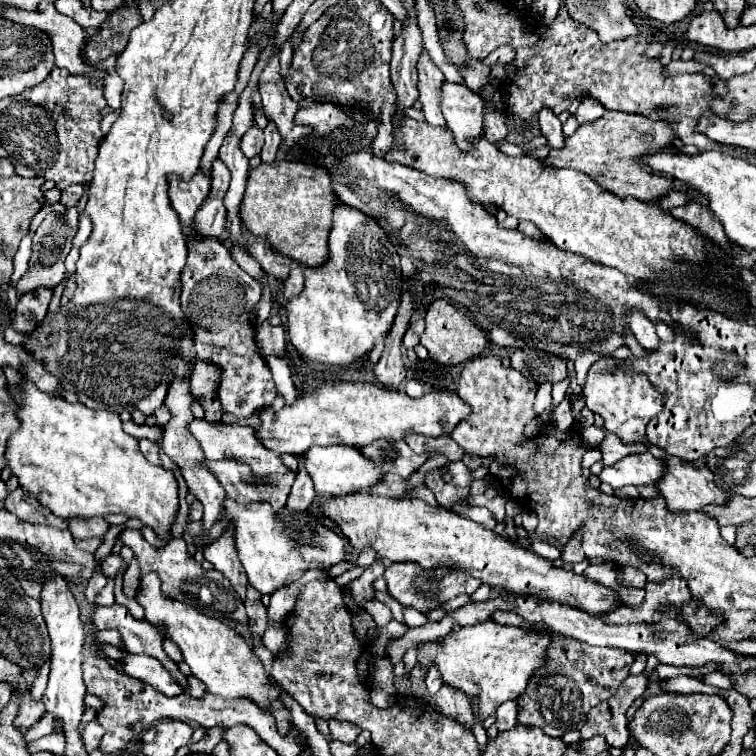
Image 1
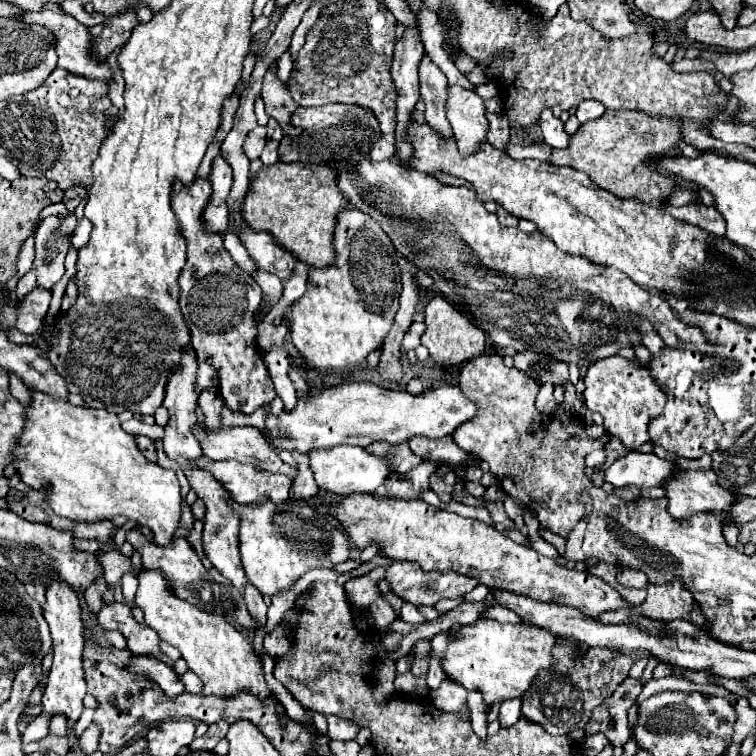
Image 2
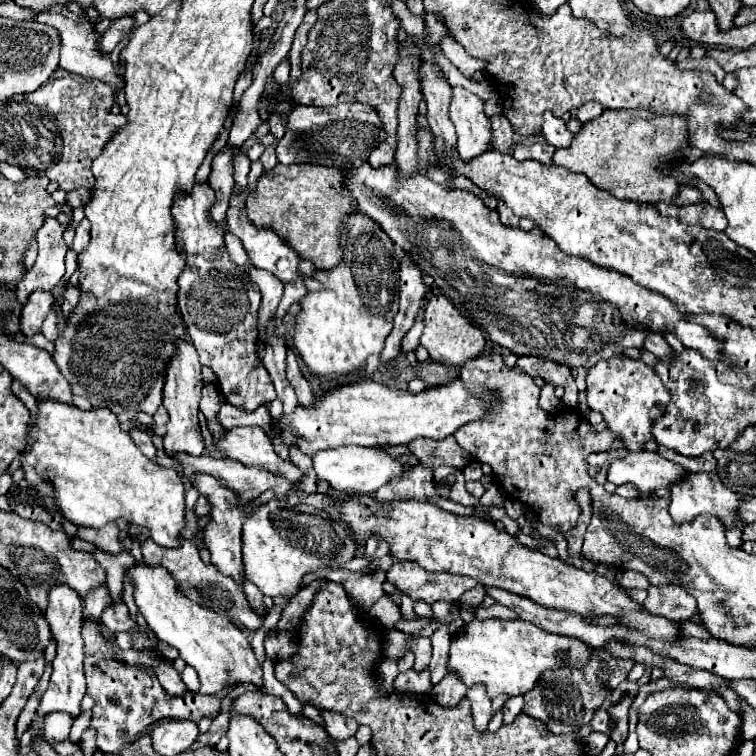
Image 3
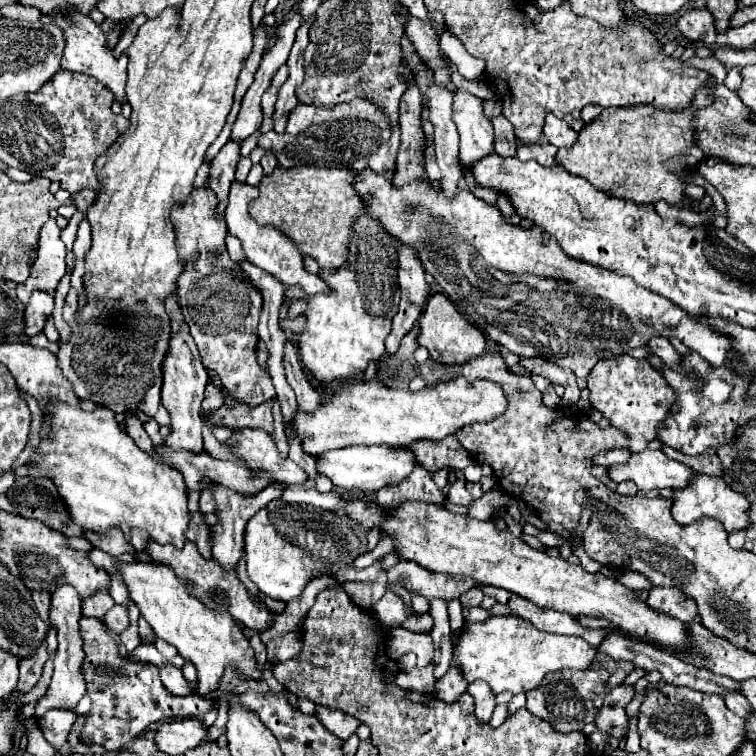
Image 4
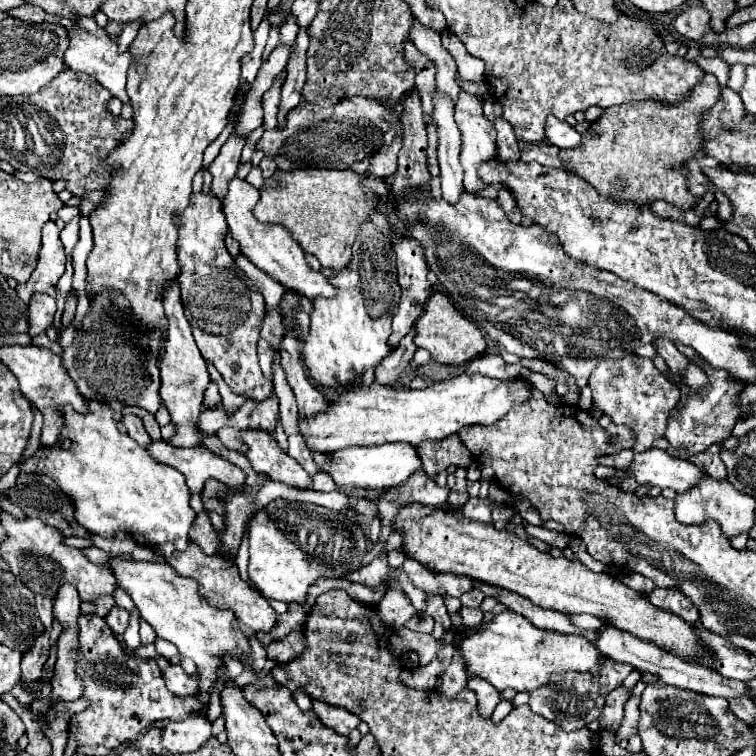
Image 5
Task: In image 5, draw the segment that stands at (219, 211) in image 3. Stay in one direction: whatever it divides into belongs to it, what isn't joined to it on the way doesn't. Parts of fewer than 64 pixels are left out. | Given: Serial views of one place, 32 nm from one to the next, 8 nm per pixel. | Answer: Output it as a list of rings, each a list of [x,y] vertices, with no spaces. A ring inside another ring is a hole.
[[[232,134],[208,168],[212,174],[212,192],[216,192],[220,198],[224,198],[224,192],[228,192],[228,180],[236,176],[236,170],[240,164],[240,152],[244,144],[246,144],[246,138],[238,138]]]

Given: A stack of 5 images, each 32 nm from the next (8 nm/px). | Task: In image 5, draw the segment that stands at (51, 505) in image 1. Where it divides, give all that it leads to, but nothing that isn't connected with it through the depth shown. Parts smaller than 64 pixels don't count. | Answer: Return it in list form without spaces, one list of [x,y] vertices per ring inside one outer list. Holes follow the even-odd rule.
[[[62,406],[60,410],[64,426],[60,428],[56,444],[40,448],[40,464],[36,466],[34,474],[44,474],[56,480],[60,490],[72,500],[76,522],[88,532],[100,534],[104,538],[112,538],[118,530],[128,534],[142,532],[152,544],[172,542],[178,550],[184,550],[190,542],[188,530],[192,528],[196,516],[190,508],[190,490],[186,486],[184,474],[172,466],[152,460],[152,456],[126,432],[118,432],[110,408],[102,408],[98,412],[76,412],[72,406]],[[64,440],[70,440],[70,448],[64,448]]]

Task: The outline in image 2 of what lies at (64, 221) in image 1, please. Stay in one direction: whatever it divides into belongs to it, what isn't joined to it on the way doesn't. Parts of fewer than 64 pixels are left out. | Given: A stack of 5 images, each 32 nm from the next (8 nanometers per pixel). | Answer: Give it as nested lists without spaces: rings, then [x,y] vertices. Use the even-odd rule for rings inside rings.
[[[70,212],[66,216],[60,216],[60,214],[58,216],[48,216],[48,218],[44,218],[40,222],[40,226],[34,232],[34,244],[36,244],[34,264],[32,264],[30,272],[24,274],[18,280],[16,292],[22,292],[26,296],[34,288],[46,288],[46,290],[50,290],[56,282],[60,282],[60,278],[64,276],[64,258],[66,258],[66,252],[70,248],[70,236],[74,234],[76,224],[78,224],[78,220],[76,220],[74,212]]]

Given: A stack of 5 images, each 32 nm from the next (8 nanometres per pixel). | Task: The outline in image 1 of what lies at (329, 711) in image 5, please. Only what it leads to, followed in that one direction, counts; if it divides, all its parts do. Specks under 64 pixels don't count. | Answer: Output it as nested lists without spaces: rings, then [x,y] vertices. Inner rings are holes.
[[[330,720],[330,736],[332,736],[332,740],[340,740],[344,744],[354,744],[358,734],[360,734],[360,730],[356,728],[356,724]]]

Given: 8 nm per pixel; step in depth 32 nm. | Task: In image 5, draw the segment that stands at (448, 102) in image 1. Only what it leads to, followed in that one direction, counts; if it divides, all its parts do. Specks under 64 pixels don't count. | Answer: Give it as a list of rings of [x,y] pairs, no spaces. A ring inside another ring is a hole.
[[[460,92],[456,104],[454,104],[454,120],[460,128],[462,134],[462,150],[460,150],[460,164],[464,168],[464,188],[468,192],[476,192],[486,188],[486,184],[478,178],[478,166],[490,158],[496,156],[496,132],[492,122],[482,114],[482,100],[468,94]]]

